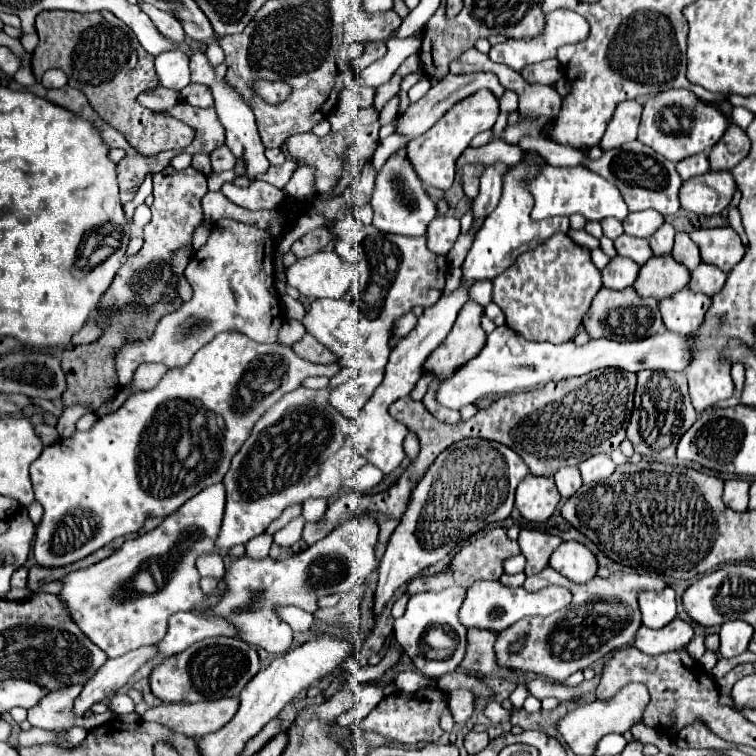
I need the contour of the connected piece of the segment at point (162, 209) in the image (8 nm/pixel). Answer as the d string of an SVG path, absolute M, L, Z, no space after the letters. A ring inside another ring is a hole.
M193 167L187 169L163 169L153 177L153 195L155 201L151 205L151 221L143 229L143 247L133 257L127 257L127 261L119 267L109 291L103 295L99 307L121 307L125 303L139 303L139 305L151 305L155 301L161 301L163 295L177 297L175 291L167 291L167 281L173 275L169 269L171 253L183 245L191 243L191 235L195 227L203 221L203 209L201 209L201 197L207 193L207 179L203 173L195 171Z

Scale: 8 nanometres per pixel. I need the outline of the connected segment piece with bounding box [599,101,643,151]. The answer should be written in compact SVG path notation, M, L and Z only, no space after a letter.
M637 101L621 103L617 107L613 119L609 121L609 127L607 127L599 147L603 151L609 151L609 149L615 149L615 147L621 147L623 143L635 141L637 125L639 125L639 119L641 119L641 111L643 111L643 105L639 105Z

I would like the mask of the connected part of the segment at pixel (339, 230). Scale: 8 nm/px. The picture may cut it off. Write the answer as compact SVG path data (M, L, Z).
M357 181L333 201L311 201L309 209L317 213L345 213L335 221L335 253L345 261L363 265L365 277L353 285L341 299L315 299L303 319L307 333L319 343L331 349L339 357L359 361L359 377L345 381L341 387L331 391L329 403L339 409L345 417L355 419L375 387L383 379L383 369L389 359L389 339L393 337L393 325L415 305L431 307L443 293L445 277L449 271L447 259L427 249L425 237L401 237L377 231L373 225L361 225L353 217Z

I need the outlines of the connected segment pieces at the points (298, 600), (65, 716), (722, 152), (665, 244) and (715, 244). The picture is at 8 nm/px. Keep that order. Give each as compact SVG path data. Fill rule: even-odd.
M367 515L345 521L343 525L333 529L325 539L313 543L301 553L295 553L287 561L273 561L269 557L255 561L243 555L233 561L231 569L227 569L225 597L207 613L231 621L241 631L241 639L249 645L263 647L275 655L283 655L291 647L293 631L285 621L275 615L273 607L297 605L309 613L315 613L317 597L351 591L353 587L363 585L377 571L379 565L379 559L375 555L377 539L377 521Z
M73 685L67 689L59 689L53 693L47 693L35 707L29 709L27 721L33 727L41 729L69 729L73 725L85 727L87 731L93 729L95 725L103 725L109 721L113 715L103 713L103 715L91 715L91 717L73 717L73 701L81 693L81 685Z
M727 117L727 121L729 127L725 135L721 137L721 141L717 141L717 145L713 145L709 153L709 163L713 171L731 171L737 163L745 159L745 155L751 149L751 141L747 133L741 127L733 125L731 117Z
M663 223L649 239L653 255L667 255L667 253L671 253L673 237L675 237L675 229L669 223Z
M731 227L699 229L691 233L691 239L697 243L701 259L725 273L729 273L745 255L741 237Z

